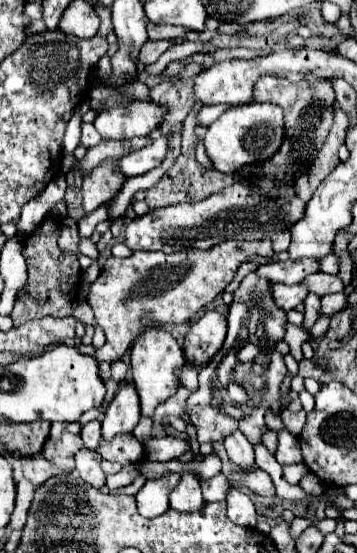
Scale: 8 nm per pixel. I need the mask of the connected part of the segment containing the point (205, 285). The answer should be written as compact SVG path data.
M230 240L222 242L218 246L212 246L210 250L180 250L172 254L164 252L134 252L130 258L116 258L110 256L104 264L104 270L100 272L98 280L90 288L90 306L96 314L98 326L106 334L106 344L96 350L98 360L116 362L122 358L122 354L128 350L132 340L142 330L142 316L148 316L156 324L182 324L188 322L200 308L204 308L208 302L212 302L224 288L232 282L232 278L238 272L238 266L250 258L250 256L272 256L270 240L258 240L258 242L242 242L242 240Z

